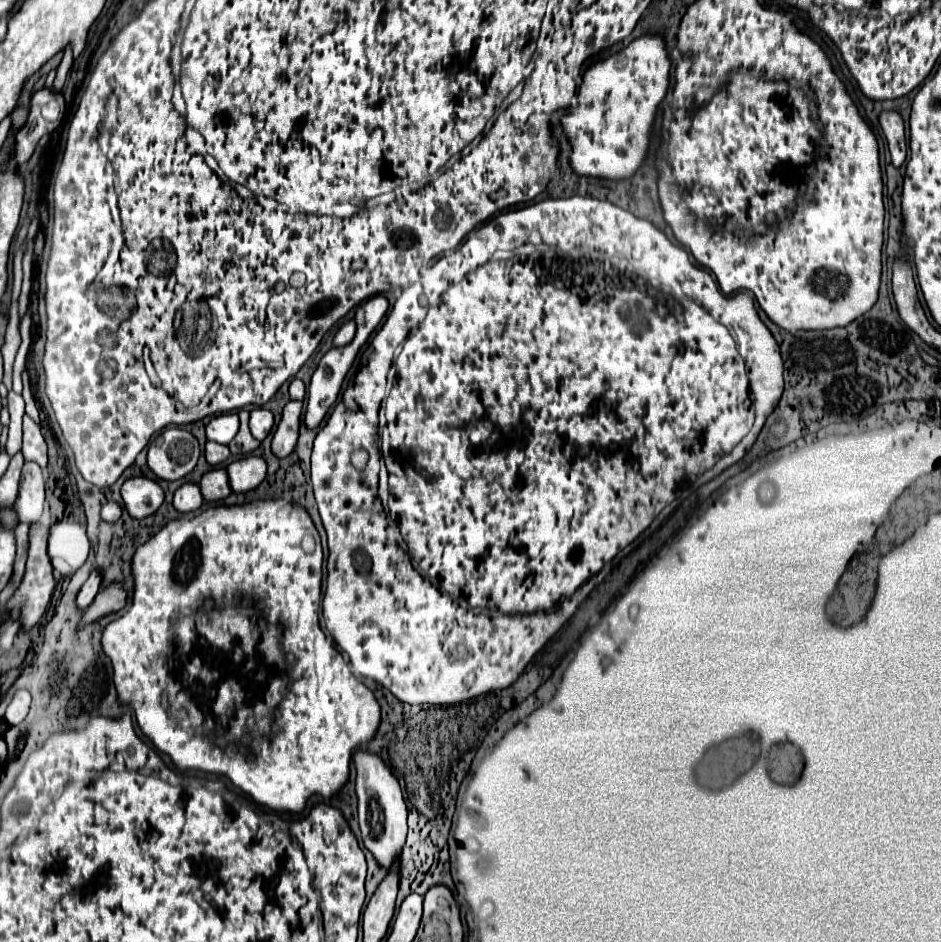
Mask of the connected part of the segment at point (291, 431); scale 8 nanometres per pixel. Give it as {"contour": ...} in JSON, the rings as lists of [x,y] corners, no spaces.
{"contour":[[[291,400],[285,404],[283,418],[273,434],[273,440],[271,440],[271,450],[277,458],[285,458],[293,452],[293,448],[297,444],[297,436],[299,436],[301,410],[303,410],[303,404],[297,400]]]}

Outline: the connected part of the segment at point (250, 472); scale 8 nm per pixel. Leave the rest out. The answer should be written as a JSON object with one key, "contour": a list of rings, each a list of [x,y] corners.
{"contour":[[[249,456],[249,458],[233,460],[231,464],[227,464],[225,472],[233,492],[247,492],[263,482],[267,474],[267,464],[259,456]]]}

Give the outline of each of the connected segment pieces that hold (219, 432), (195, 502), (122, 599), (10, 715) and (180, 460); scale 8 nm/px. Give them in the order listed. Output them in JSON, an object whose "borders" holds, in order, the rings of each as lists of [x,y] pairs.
{"borders":[[[[229,412],[211,418],[211,422],[205,426],[205,436],[211,442],[227,444],[233,440],[237,430],[239,430],[239,416],[235,412]]],[[[183,484],[175,496],[173,496],[173,508],[177,512],[183,512],[183,514],[189,514],[189,512],[195,512],[203,506],[203,498],[201,498],[201,492],[199,492],[199,486],[197,484]]],[[[111,582],[109,586],[101,588],[99,594],[95,596],[95,600],[87,606],[87,610],[81,616],[81,622],[77,626],[77,630],[85,628],[87,624],[99,622],[101,618],[119,612],[127,602],[127,590],[121,582]]],[[[17,690],[15,696],[13,696],[13,700],[11,700],[9,706],[7,706],[5,720],[7,720],[11,726],[23,722],[25,716],[27,716],[27,712],[29,712],[29,704],[31,704],[29,692],[27,692],[27,690]]],[[[165,428],[157,438],[153,438],[151,448],[147,450],[147,466],[161,480],[179,480],[195,468],[199,452],[199,442],[191,432]]]]}

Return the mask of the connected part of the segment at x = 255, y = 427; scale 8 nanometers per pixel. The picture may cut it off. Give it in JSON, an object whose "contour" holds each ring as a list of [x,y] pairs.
{"contour":[[[257,408],[251,412],[251,418],[249,418],[249,430],[253,432],[253,436],[261,442],[265,440],[265,436],[271,432],[273,428],[273,414],[265,408]]]}

